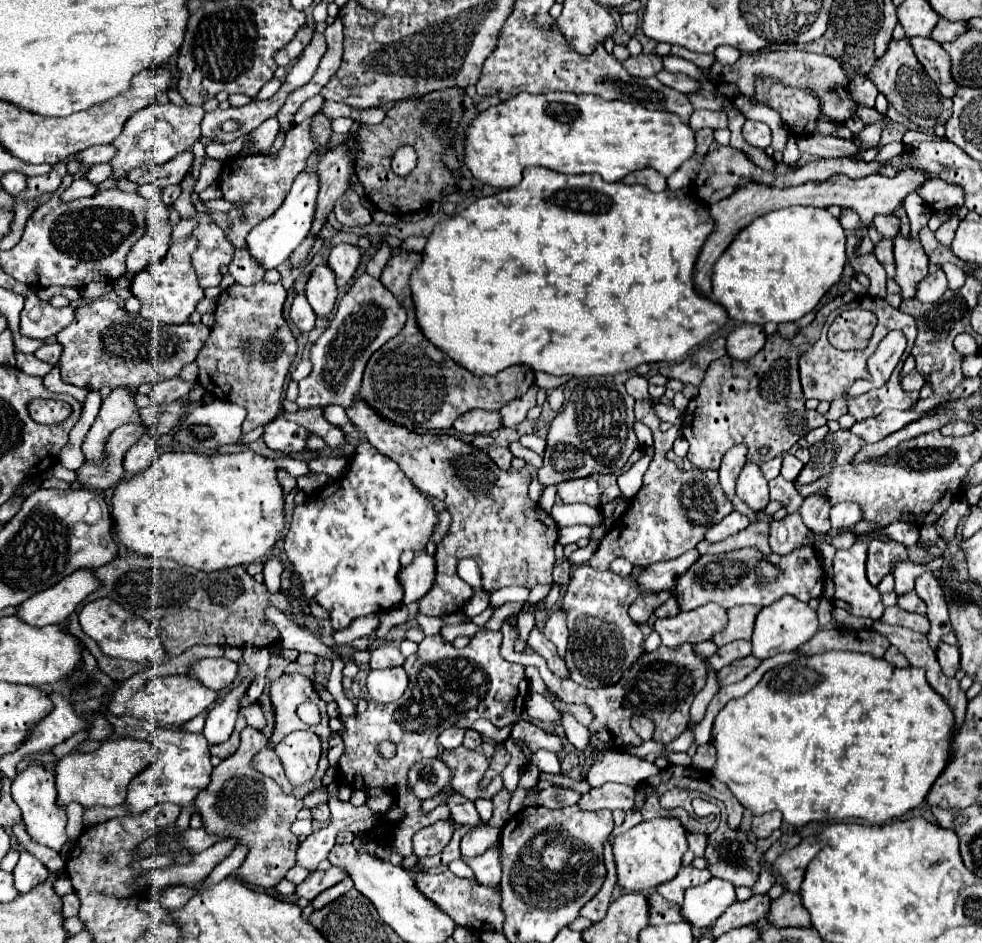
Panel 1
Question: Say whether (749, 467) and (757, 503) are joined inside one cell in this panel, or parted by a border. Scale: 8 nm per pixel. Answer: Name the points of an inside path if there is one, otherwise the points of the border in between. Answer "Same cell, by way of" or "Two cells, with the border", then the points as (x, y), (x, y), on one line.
Same cell, by way of (755, 485)

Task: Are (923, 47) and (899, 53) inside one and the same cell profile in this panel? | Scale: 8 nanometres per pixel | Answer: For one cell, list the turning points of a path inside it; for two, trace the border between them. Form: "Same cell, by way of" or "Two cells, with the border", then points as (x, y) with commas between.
Two cells, with the border (909, 36), (909, 47), (912, 47), (913, 55), (916, 55), (918, 62), (920, 62), (921, 67), (928, 74), (929, 79), (936, 85)

